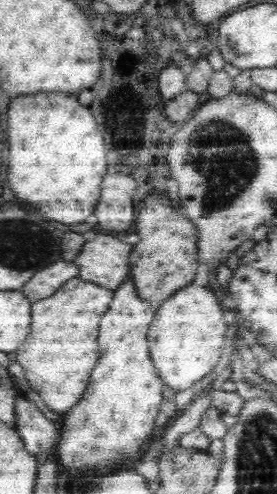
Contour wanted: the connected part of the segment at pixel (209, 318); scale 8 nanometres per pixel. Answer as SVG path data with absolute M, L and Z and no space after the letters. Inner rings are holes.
M192 281L184 289L176 291L172 297L162 302L148 333L148 346L150 358L154 362L154 369L158 372L160 380L176 392L190 390L197 382L202 380L214 368L222 356L226 339L227 322L224 319L225 311L222 310L218 298L208 286L197 285Z

